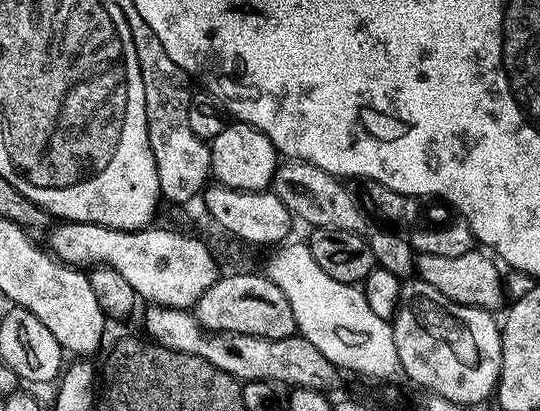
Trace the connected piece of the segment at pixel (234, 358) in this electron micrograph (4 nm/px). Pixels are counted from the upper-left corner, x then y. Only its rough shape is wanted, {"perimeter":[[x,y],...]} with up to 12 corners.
{"perimeter":[[152,305],[145,334],[241,383],[321,391],[332,361],[304,337],[205,332],[192,311]]}

